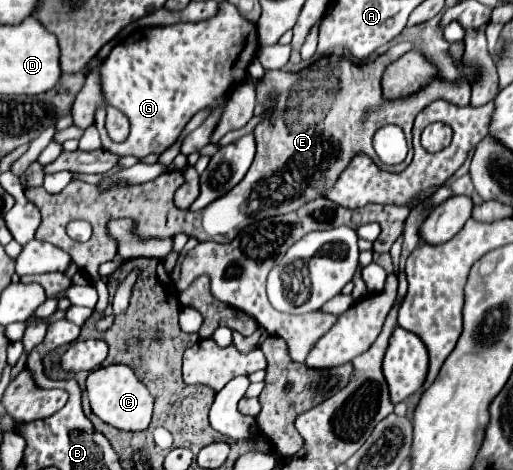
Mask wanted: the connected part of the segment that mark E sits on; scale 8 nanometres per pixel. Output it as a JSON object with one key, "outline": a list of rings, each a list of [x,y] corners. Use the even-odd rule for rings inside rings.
{"outline":[[[400,42],[372,62],[358,64],[344,56],[326,56],[296,74],[268,70],[264,80],[256,88],[256,102],[264,106],[264,118],[254,128],[258,146],[256,158],[244,180],[204,210],[186,212],[174,206],[172,196],[176,188],[184,183],[182,172],[164,172],[162,176],[146,184],[112,188],[106,192],[100,192],[96,186],[86,182],[70,182],[60,194],[48,194],[44,188],[32,188],[26,190],[26,198],[34,202],[42,214],[42,224],[36,232],[36,238],[62,248],[72,256],[82,272],[88,272],[92,278],[96,278],[96,290],[100,294],[96,310],[102,314],[108,304],[108,290],[98,276],[98,266],[116,256],[116,244],[110,242],[110,236],[106,236],[104,228],[108,220],[134,218],[138,230],[136,234],[142,238],[172,238],[178,232],[186,232],[200,242],[230,242],[242,228],[252,222],[294,212],[302,204],[320,198],[322,192],[338,180],[340,172],[348,166],[350,158],[356,152],[370,154],[370,158],[383,170],[402,172],[414,156],[412,128],[416,114],[436,98],[444,98],[456,106],[468,106],[470,102],[470,86],[466,82],[452,84],[448,80],[432,80],[426,88],[422,88],[418,94],[410,95],[406,100],[386,102],[380,90],[382,72],[408,48],[412,48],[410,42]],[[330,58],[332,64],[322,64]],[[384,124],[400,126],[408,138],[406,160],[392,167],[383,164],[372,148],[372,136]],[[72,220],[88,220],[92,224],[94,232],[86,244],[74,242],[66,234],[66,226]]]}

